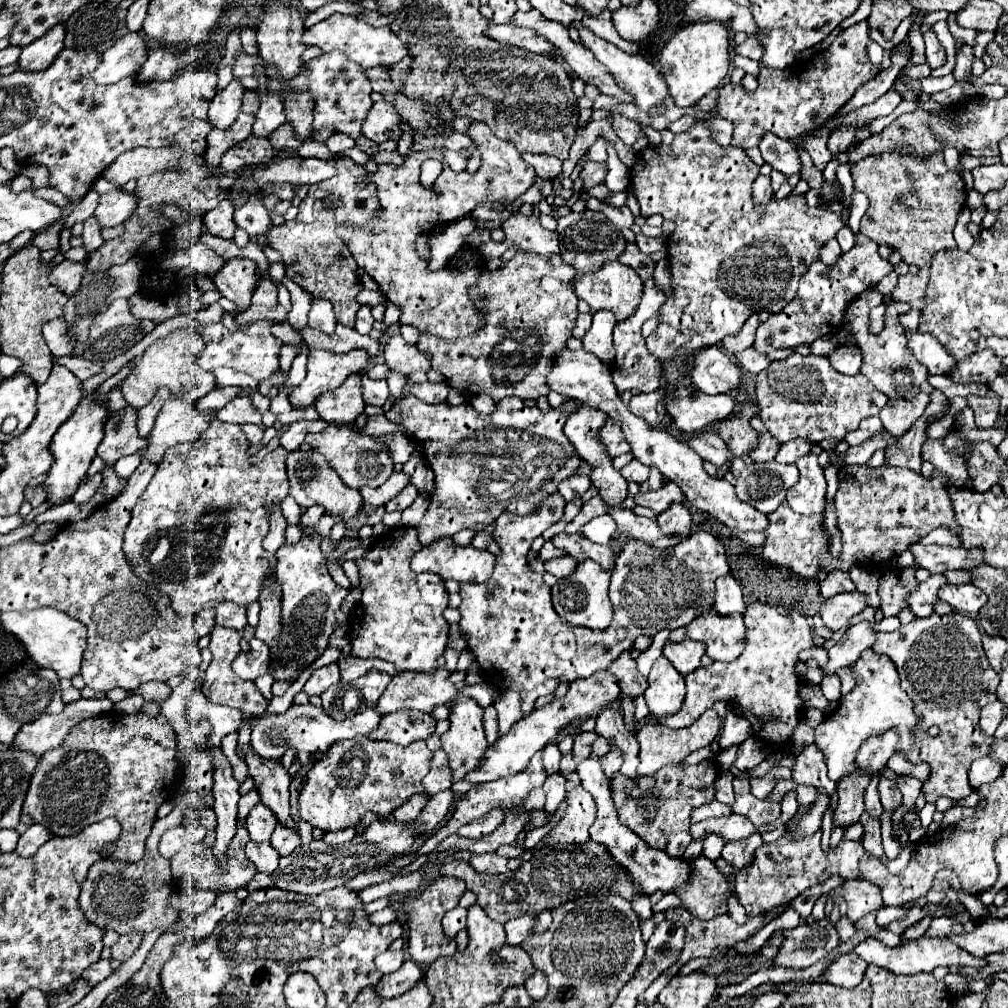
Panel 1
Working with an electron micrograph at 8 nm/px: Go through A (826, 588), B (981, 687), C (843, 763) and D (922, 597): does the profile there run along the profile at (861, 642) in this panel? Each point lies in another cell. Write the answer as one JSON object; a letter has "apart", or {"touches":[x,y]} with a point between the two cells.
{"A":"apart","B":{"touches":[875,639]},"C":{"touches":[859,655]},"D":"apart"}

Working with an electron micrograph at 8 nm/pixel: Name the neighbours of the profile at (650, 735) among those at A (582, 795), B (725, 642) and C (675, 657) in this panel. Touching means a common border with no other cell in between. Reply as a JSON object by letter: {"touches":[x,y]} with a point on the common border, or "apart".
{"A":"apart","B":"apart","C":"apart"}

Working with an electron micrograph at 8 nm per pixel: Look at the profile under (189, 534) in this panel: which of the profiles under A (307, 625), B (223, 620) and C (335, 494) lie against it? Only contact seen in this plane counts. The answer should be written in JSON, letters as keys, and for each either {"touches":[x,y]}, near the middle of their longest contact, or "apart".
{"A":{"touches":[276,565]},"B":{"touches":[231,602]},"C":{"touches":[286,473]}}

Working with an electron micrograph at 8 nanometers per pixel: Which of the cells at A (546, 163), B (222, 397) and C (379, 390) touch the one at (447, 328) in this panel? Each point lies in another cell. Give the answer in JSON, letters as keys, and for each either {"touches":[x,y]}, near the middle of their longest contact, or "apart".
{"A":{"touches":[528,164]},"B":"apart","C":"apart"}

